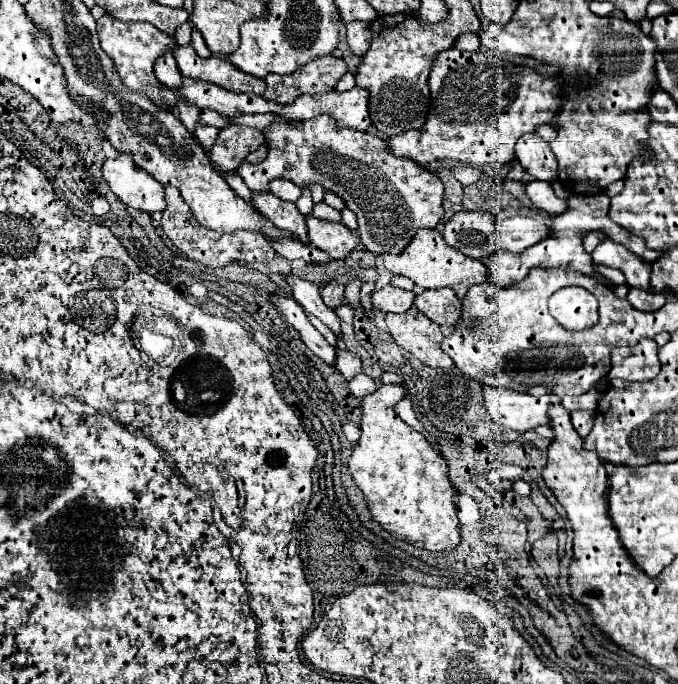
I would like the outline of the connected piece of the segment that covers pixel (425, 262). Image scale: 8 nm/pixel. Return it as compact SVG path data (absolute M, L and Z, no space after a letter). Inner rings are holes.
M419 229L415 239L409 243L409 247L401 253L401 255L381 255L383 257L383 265L385 269L389 269L395 275L405 275L409 277L415 285L423 287L423 289L437 289L437 287L451 287L457 297L463 301L467 289L471 285L483 283L487 281L487 267L477 261L471 259L463 253L459 253L457 249L449 247L443 239L443 235L437 229Z

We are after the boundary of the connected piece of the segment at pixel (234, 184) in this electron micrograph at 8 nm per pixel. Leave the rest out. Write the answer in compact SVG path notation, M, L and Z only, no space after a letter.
M225 173L225 175L223 175L223 179L231 185L231 189L233 189L241 199L245 199L247 203L251 203L251 205L253 205L253 201L251 201L251 195L253 195L253 193L247 189L245 181L243 181L237 173Z

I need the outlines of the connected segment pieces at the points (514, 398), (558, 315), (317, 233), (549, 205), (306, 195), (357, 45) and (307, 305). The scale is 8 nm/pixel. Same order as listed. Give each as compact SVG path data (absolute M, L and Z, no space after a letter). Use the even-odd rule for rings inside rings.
M483 385L483 399L493 421L503 427L509 427L515 431L527 431L539 425L549 425L547 395L533 397L505 387Z
M563 287L549 299L551 315L569 331L583 331L595 325L597 299L583 287Z
M307 217L307 235L309 243L329 253L331 259L345 259L359 245L359 237L343 223L329 223L315 217Z
M533 181L533 183L527 183L525 185L525 191L533 203L533 207L541 209L541 211L547 211L549 215L559 215L567 209L567 199L559 199L555 193L553 193L553 187L545 181Z
M303 189L303 197L295 203L297 205L297 209L299 209L299 213L301 215L311 215L311 211L313 211L313 201L311 201L311 191L309 189Z
M353 21L353 23L347 23L347 43L349 47L353 49L353 53L357 57L363 57L371 45L371 29L369 29L369 23L367 21Z
M285 277L285 281L289 283L289 287L293 289L291 291L291 295L295 297L295 301L305 309L305 313L309 313L309 315L315 315L321 323L325 323L335 335L337 335L337 339L341 337L341 327L339 327L339 317L335 315L335 311L333 309L329 309L325 303L323 303L323 299L321 299L321 295L319 295L319 287L317 285L313 285L313 283L309 283L309 281L303 281L303 279L299 279L299 277Z

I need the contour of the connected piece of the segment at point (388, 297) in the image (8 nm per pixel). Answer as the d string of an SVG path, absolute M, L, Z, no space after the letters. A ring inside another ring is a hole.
M391 285L373 291L371 293L371 303L375 309L379 309L381 313L403 313L413 305L415 299L415 291L403 291L403 289L395 289Z

